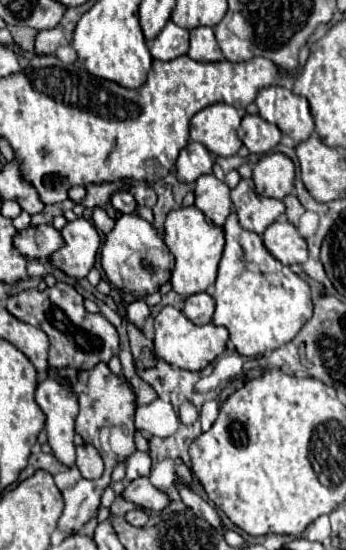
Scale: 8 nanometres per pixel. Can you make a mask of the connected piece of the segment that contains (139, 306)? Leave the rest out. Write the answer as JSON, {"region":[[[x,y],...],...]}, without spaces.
{"region":[[[135,300],[129,308],[127,308],[127,320],[137,326],[141,332],[145,332],[145,322],[151,314],[151,308],[147,306],[145,300]]]}

